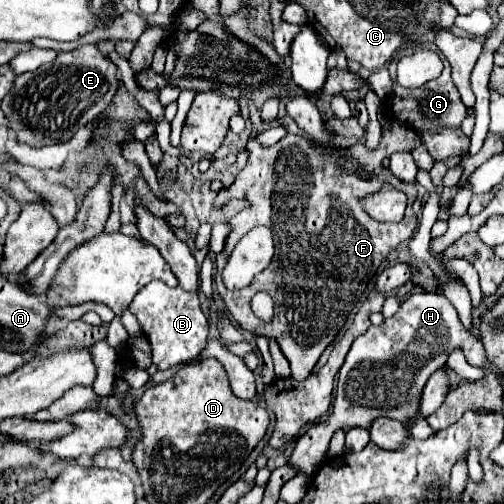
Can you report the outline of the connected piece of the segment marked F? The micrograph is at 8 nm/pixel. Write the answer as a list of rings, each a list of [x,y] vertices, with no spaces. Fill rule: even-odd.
[[[395,119],[383,123],[381,143],[375,149],[367,149],[365,143],[351,147],[351,153],[367,165],[367,173],[375,173],[369,179],[361,179],[335,169],[335,165],[331,165],[327,157],[319,157],[319,153],[311,149],[311,143],[301,135],[289,133],[271,147],[263,147],[257,141],[257,135],[257,131],[251,131],[247,141],[247,167],[237,175],[229,189],[219,192],[214,201],[214,207],[224,206],[232,198],[245,197],[249,201],[247,209],[237,213],[227,223],[231,231],[225,239],[223,251],[217,255],[215,287],[237,325],[253,335],[275,339],[291,365],[291,377],[295,381],[305,381],[325,347],[345,325],[371,277],[377,275],[379,263],[401,241],[411,239],[419,225],[419,219],[411,209],[417,199],[417,187],[399,181],[389,173],[389,169],[383,169],[383,159],[394,152],[411,152],[422,141],[415,131]],[[383,183],[389,183],[407,195],[405,219],[399,223],[373,221],[359,203],[359,195],[371,195],[379,191]],[[257,225],[269,227],[273,233],[275,255],[271,263],[275,263],[275,267],[261,271],[251,285],[239,291],[229,291],[221,285],[221,263],[227,263],[233,245],[237,245],[239,239]],[[273,289],[275,317],[269,323],[263,323],[251,311],[251,297],[257,291],[273,293]]]

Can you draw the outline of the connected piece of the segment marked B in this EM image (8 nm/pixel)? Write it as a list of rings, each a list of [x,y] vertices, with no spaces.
[[[153,281],[151,285],[147,285],[145,295],[135,297],[129,311],[139,319],[145,337],[149,337],[153,363],[159,367],[159,371],[197,359],[197,355],[203,351],[203,345],[207,343],[209,325],[207,317],[201,311],[197,293],[179,287],[167,287],[161,281]]]

